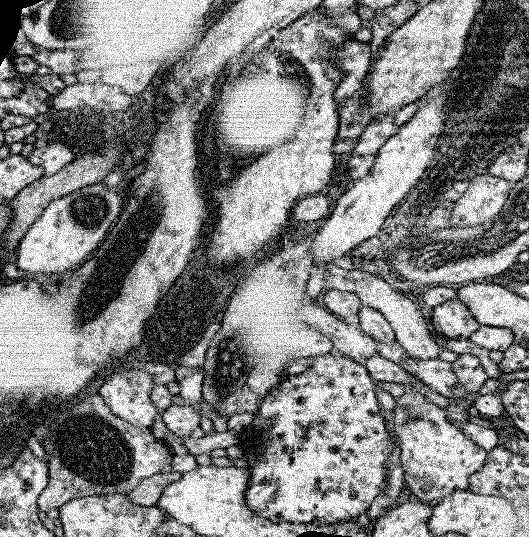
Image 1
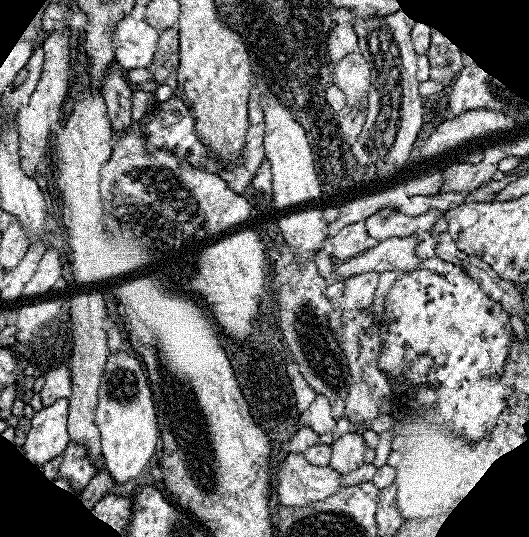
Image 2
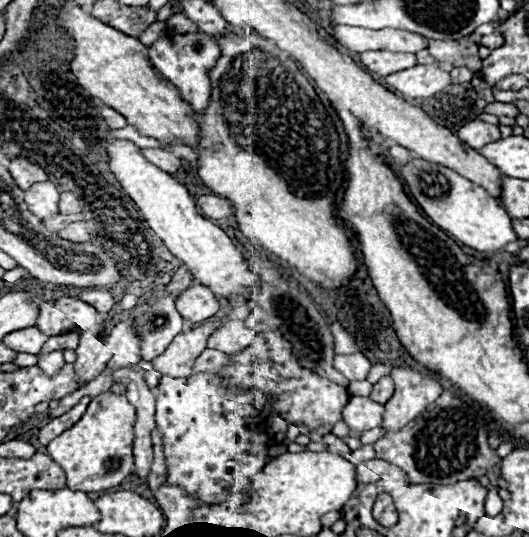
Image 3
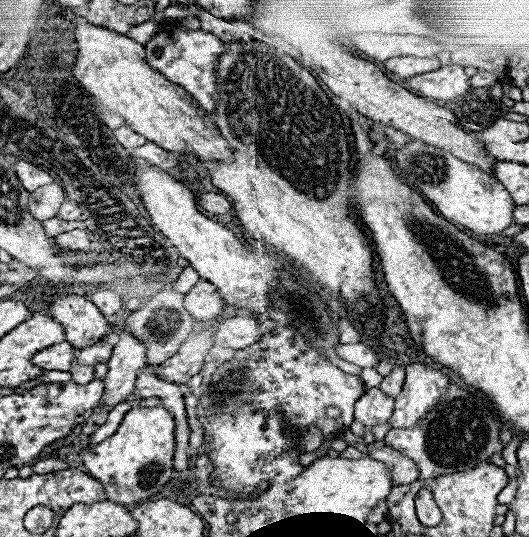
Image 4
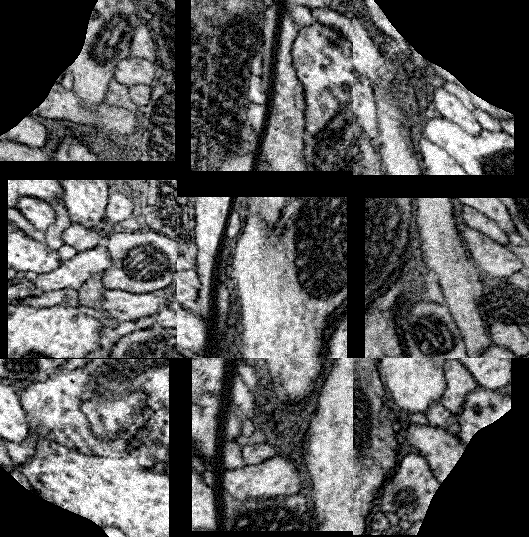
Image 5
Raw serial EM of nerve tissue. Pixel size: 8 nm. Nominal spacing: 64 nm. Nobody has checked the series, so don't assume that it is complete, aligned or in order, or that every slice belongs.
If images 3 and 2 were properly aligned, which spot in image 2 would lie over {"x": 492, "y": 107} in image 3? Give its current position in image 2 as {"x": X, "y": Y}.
{"x": 24, "y": 379}

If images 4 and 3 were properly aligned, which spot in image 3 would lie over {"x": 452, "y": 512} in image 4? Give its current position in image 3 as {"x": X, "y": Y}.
{"x": 411, "y": 513}

